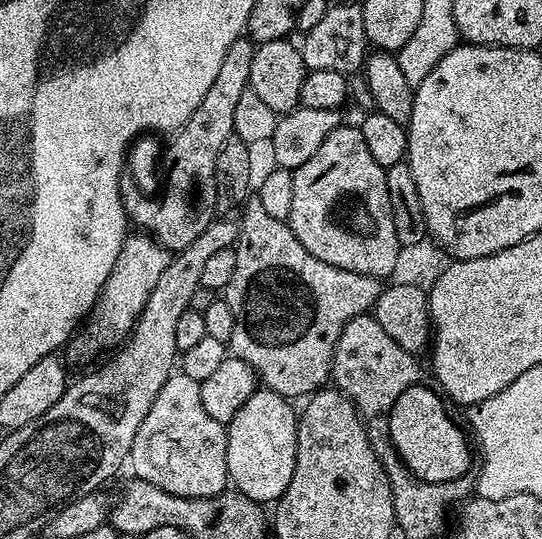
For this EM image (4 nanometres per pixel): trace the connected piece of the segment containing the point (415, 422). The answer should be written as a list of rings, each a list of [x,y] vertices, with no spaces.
[[[425,385],[407,387],[387,412],[388,436],[409,474],[424,483],[446,484],[468,473],[470,449],[465,435],[446,411],[443,398]]]

